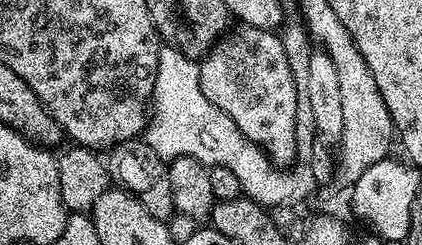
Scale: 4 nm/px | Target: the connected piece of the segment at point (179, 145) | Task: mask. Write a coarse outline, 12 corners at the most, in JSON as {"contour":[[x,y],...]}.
{"contour":[[158,51],[144,141],[163,158],[238,170],[206,154],[213,138],[243,145],[198,83],[199,63]]}

